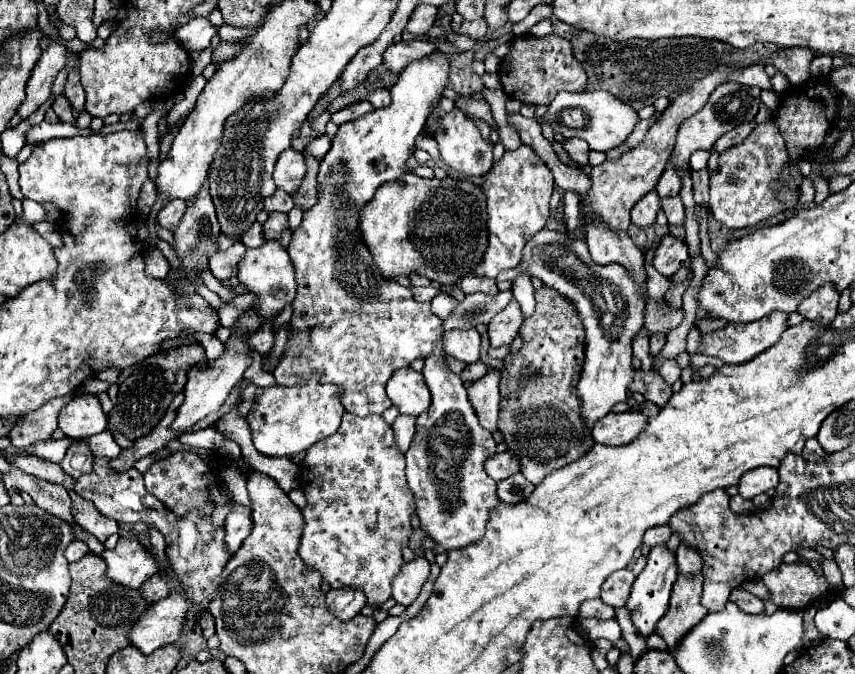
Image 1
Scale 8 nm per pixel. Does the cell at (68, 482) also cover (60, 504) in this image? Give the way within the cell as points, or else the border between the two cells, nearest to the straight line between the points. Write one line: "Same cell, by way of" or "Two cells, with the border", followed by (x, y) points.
Two cells, with the border (9, 463), (15, 464), (15, 467), (20, 468), (26, 474), (31, 474), (42, 480), (64, 486), (69, 491)

